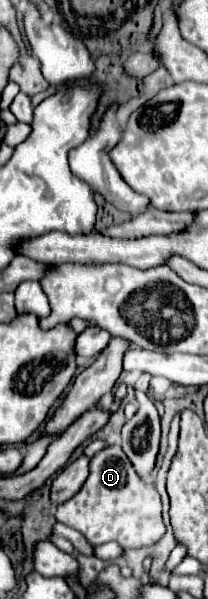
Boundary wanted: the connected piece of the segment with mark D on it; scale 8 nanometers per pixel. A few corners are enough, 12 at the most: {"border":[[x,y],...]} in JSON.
{"border":[[118,444],[56,520],[92,546],[150,546],[166,532],[158,490]]}

